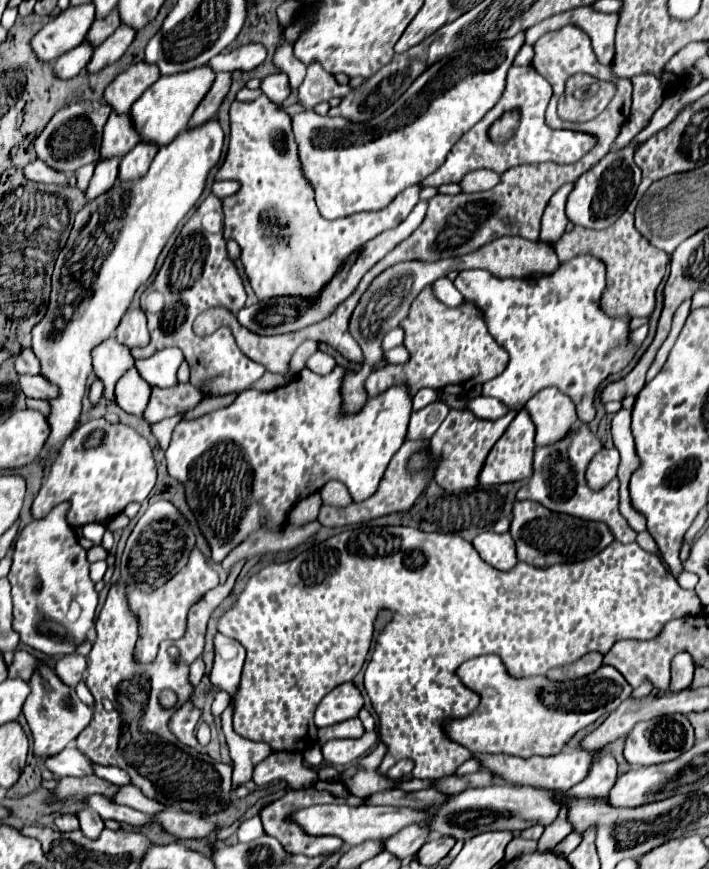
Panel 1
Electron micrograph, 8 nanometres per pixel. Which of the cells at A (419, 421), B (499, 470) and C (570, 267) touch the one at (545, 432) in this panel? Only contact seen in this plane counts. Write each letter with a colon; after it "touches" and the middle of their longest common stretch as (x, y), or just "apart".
A: apart
B: touches (533, 423)
C: touches (559, 391)

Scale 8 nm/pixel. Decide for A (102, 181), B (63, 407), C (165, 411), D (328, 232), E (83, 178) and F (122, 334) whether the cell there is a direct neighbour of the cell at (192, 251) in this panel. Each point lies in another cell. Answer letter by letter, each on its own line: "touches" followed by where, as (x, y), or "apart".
A: apart
B: touches (191, 211)
C: touches (196, 388)
D: touches (222, 220)
E: apart
F: touches (146, 328)

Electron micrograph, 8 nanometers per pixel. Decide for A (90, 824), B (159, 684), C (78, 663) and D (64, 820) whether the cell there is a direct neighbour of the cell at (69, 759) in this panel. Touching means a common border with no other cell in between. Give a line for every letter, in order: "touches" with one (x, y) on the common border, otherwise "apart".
A: apart
B: touches (82, 752)
C: apart
D: apart

